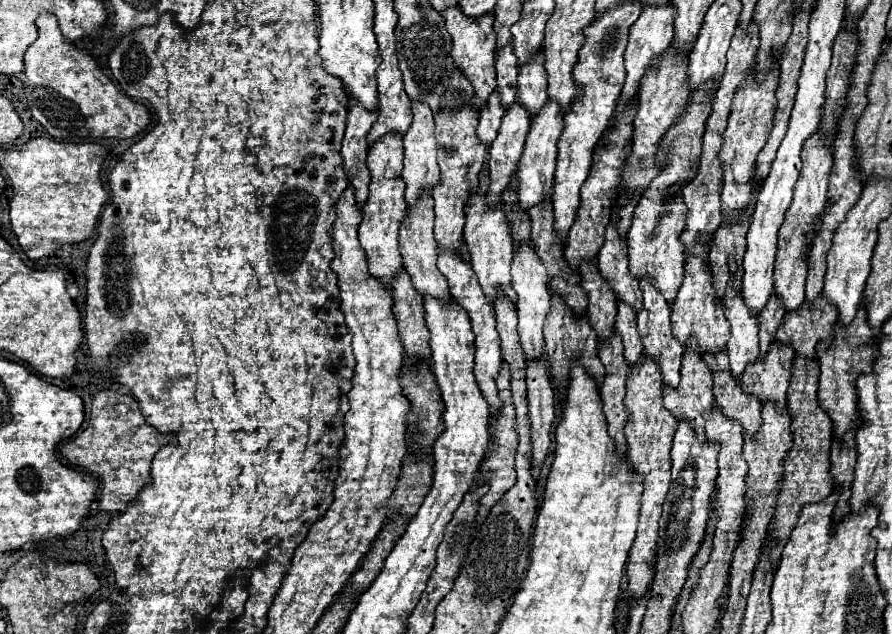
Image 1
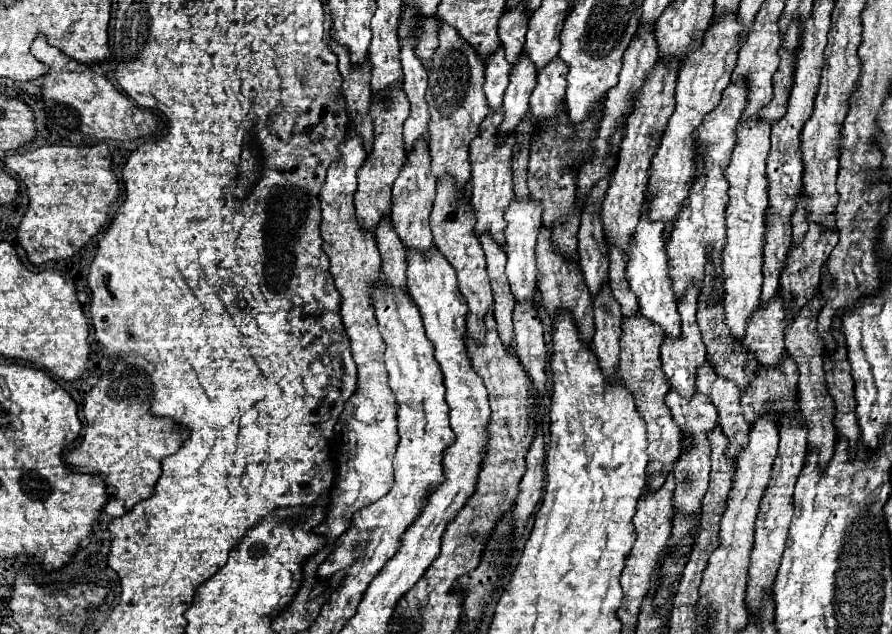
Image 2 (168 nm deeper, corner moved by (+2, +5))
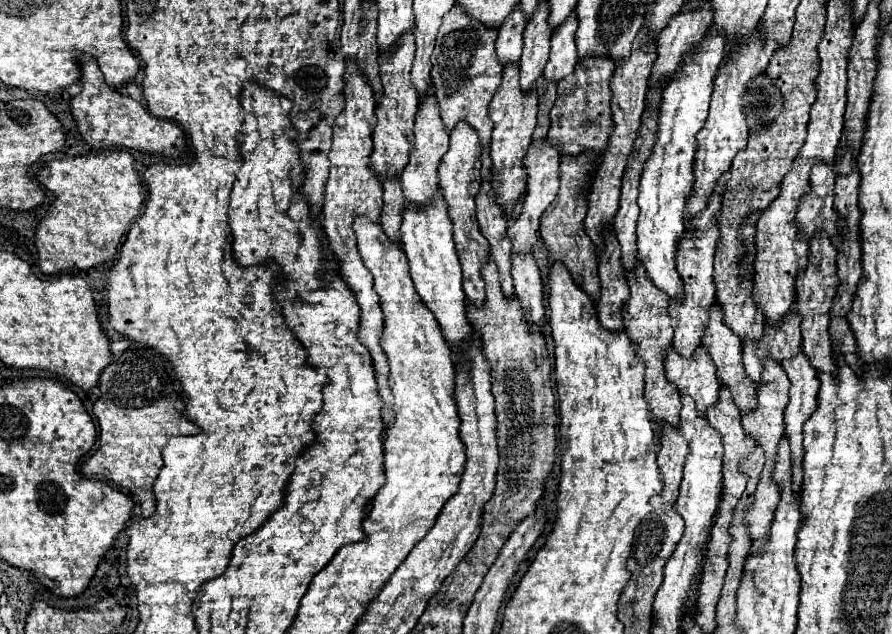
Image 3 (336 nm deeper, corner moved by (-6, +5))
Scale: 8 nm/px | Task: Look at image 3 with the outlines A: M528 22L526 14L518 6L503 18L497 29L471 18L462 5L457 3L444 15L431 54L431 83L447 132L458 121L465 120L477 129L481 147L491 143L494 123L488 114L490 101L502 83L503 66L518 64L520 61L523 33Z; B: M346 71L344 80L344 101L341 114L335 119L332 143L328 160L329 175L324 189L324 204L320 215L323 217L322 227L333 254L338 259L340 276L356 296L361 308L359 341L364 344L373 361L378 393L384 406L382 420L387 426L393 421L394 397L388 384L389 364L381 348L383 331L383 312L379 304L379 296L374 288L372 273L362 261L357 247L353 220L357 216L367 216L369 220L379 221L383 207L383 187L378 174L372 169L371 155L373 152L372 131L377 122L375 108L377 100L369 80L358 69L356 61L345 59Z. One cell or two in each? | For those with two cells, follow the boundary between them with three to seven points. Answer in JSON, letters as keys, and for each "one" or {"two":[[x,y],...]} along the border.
{"A":{"two":[[497,29],[495,52],[497,59],[503,65]]},"B":"one"}

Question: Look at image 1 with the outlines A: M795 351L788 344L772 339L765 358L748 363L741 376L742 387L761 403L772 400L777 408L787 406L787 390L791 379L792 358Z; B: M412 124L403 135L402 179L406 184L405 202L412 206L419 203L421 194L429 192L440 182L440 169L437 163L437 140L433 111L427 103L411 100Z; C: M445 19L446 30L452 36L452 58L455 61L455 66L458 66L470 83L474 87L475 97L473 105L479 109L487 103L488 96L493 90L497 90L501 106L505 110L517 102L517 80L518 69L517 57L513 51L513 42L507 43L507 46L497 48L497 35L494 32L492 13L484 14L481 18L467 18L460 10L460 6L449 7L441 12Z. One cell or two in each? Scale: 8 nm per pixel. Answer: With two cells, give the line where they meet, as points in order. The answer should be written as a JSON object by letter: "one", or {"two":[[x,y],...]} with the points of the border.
{"A":"one","B":"one","C":{"two":[[498,49],[494,64],[496,88]]}}

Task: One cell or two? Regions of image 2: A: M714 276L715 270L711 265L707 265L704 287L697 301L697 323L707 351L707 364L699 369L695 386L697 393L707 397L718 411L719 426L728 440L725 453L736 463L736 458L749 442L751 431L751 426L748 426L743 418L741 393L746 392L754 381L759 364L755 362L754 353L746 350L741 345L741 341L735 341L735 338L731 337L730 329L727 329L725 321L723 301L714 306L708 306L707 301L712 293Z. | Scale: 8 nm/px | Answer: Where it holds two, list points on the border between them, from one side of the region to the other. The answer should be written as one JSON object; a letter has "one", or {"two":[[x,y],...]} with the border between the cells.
{"A":{"two":[[708,362],[717,373],[728,379],[741,392]]}}

